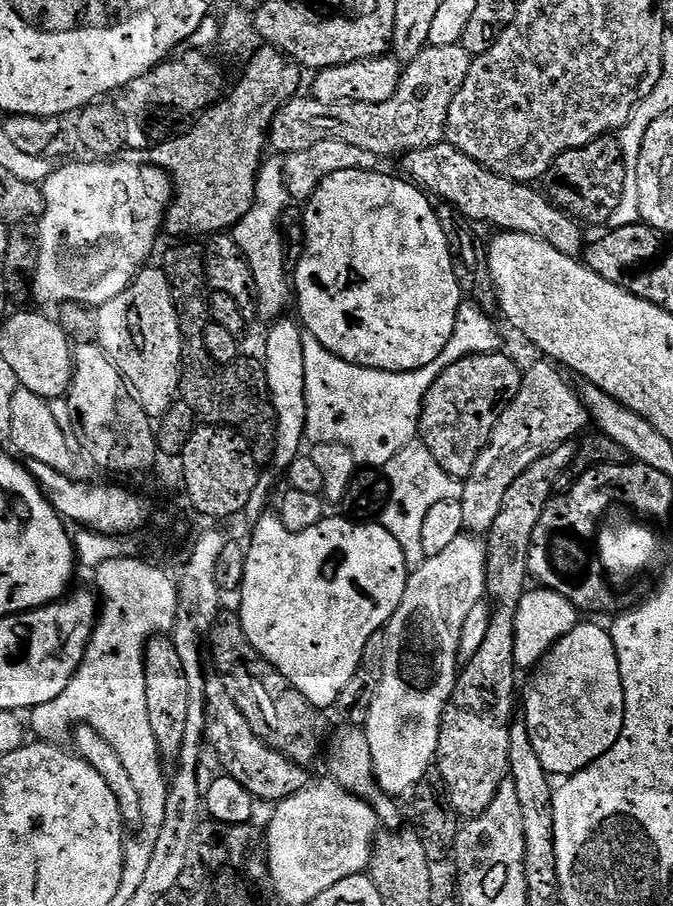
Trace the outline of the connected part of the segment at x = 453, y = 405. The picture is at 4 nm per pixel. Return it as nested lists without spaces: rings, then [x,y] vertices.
[[[497,350],[487,352],[484,356],[467,356],[454,362],[454,366],[442,370],[442,374],[434,382],[434,386],[430,386],[424,399],[419,439],[426,446],[426,450],[430,450],[434,458],[438,458],[438,466],[442,466],[442,470],[446,470],[446,474],[450,474],[455,480],[467,480],[478,454],[488,444],[500,413],[507,408],[509,400],[513,400],[520,389],[522,368],[502,353],[503,351]]]

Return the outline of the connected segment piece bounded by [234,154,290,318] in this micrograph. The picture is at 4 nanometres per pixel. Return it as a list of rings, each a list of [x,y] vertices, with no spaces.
[[[272,154],[260,165],[256,179],[256,201],[250,206],[250,214],[242,218],[234,229],[240,252],[254,270],[254,286],[258,297],[258,312],[262,317],[276,318],[290,304],[290,268],[284,265],[284,240],[280,237],[280,215],[290,204],[290,197],[284,181],[284,162],[279,155]]]

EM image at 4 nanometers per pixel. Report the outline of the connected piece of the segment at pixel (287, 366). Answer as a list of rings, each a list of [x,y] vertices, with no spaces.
[[[287,316],[275,319],[268,332],[264,344],[264,356],[262,363],[266,370],[268,393],[272,396],[272,405],[276,412],[276,432],[275,432],[275,454],[273,456],[273,469],[280,471],[280,474],[287,473],[290,465],[302,454],[302,442],[305,443],[306,434],[306,360],[305,360],[305,333],[301,323],[297,319],[286,318]]]

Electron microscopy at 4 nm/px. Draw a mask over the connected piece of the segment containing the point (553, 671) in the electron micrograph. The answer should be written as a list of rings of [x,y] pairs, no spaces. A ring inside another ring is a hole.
[[[581,622],[577,624],[574,630],[570,630],[570,634],[566,634],[566,638],[562,638],[553,646],[543,660],[536,665],[531,673],[532,681],[528,684],[528,693],[522,696],[522,719],[528,723],[530,730],[530,742],[534,742],[534,750],[538,753],[538,758],[542,762],[542,766],[548,771],[549,777],[567,778],[573,776],[576,772],[581,772],[583,768],[589,768],[594,761],[602,758],[602,754],[606,754],[614,746],[614,742],[618,742],[618,738],[622,734],[622,726],[624,725],[624,711],[626,710],[626,702],[624,701],[624,691],[622,690],[622,674],[618,670],[618,654],[614,650],[614,642],[612,641],[611,631],[607,627],[604,628],[600,624],[587,624]]]

